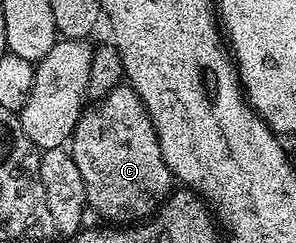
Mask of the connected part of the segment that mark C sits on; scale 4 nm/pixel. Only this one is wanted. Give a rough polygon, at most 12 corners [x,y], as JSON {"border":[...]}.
{"border":[[128,85],[82,110],[71,154],[86,204],[140,224],[175,187]]}

